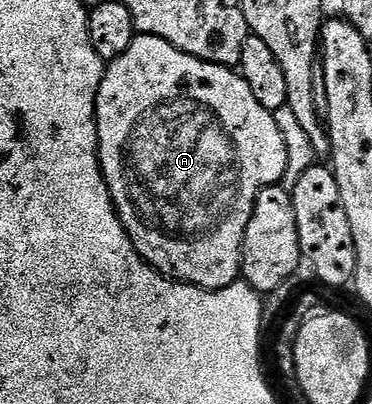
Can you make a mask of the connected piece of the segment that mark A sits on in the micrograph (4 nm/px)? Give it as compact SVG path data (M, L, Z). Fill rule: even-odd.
M136 34L135 40L118 57L106 64L103 80L97 93L95 106L97 137L99 138L99 164L115 202L115 212L119 214L125 233L131 238L135 251L151 267L156 267L162 275L175 279L179 283L188 283L194 287L204 287L206 291L225 289L240 278L243 270L243 242L249 217L253 217L253 205L263 187L282 184L287 164L287 146L283 130L277 125L274 114L265 105L260 105L249 85L238 70L222 67L219 63L201 61L165 41L161 37Z

